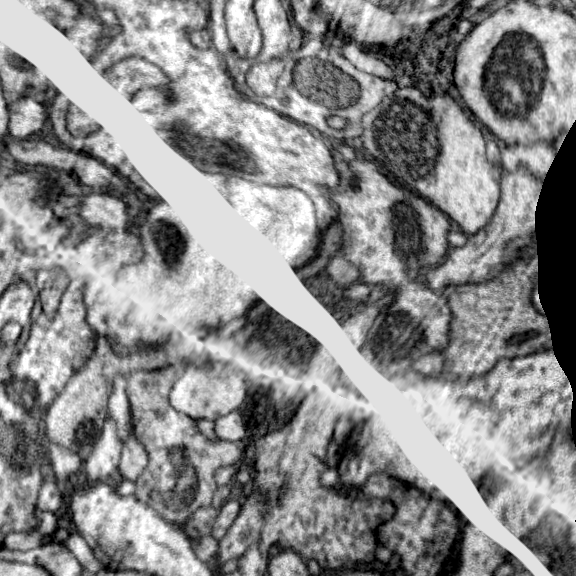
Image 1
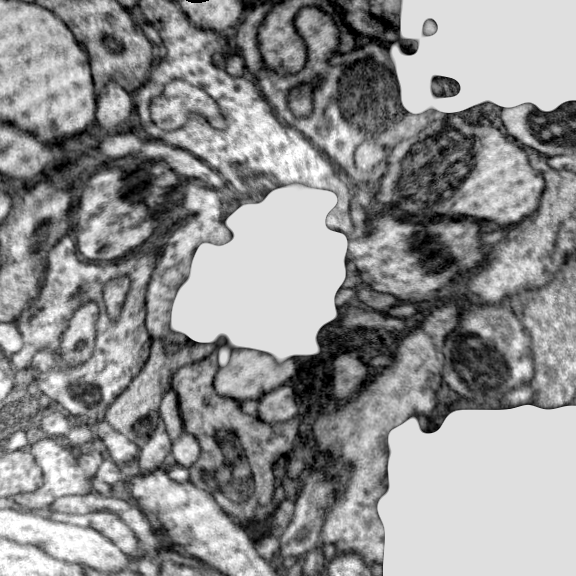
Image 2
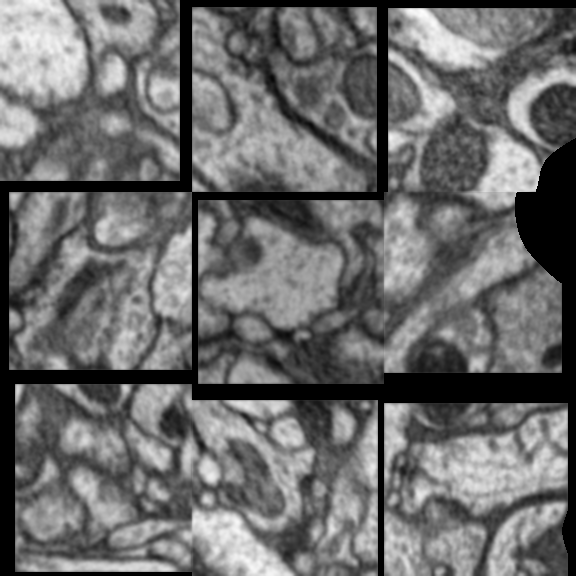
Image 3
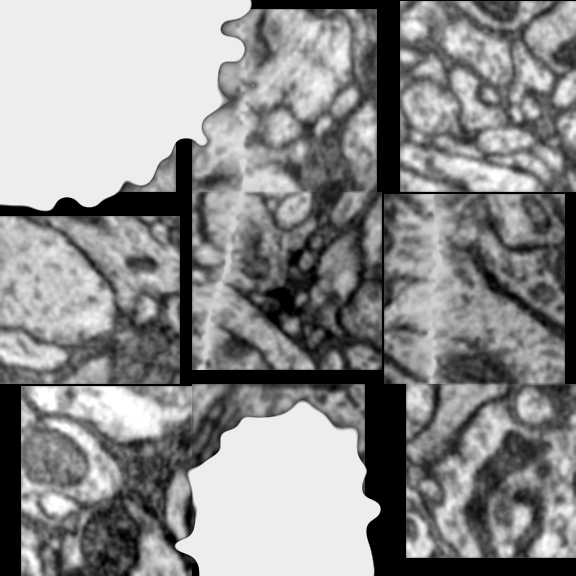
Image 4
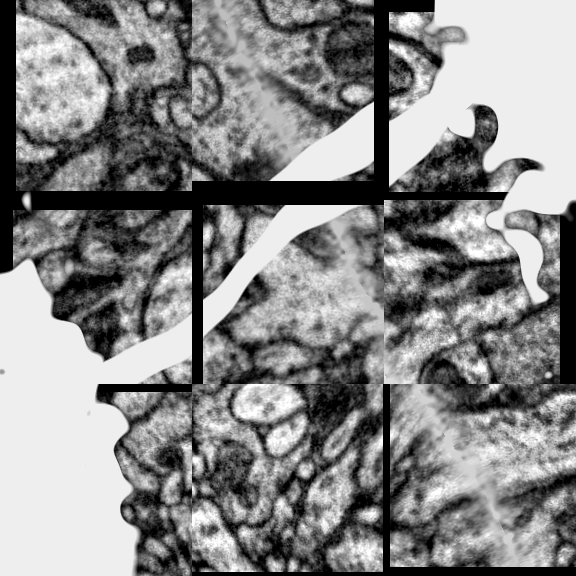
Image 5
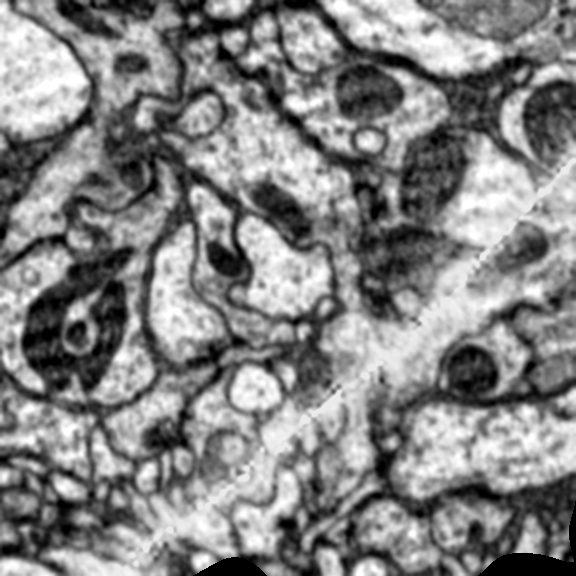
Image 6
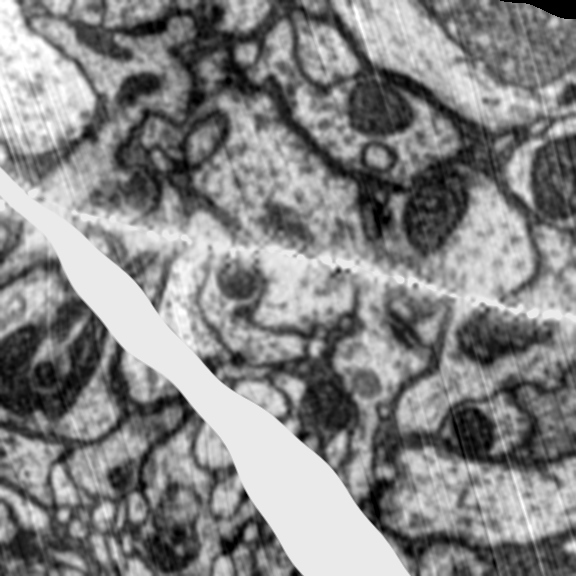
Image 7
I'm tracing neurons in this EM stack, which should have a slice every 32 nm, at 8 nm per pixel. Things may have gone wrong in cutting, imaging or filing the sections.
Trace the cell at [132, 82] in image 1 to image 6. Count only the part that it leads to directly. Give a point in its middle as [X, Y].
[206, 112]

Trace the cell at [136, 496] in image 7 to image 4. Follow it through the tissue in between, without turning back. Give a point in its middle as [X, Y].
[207, 255]

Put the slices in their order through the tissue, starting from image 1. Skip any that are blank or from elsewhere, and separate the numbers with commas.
1, 2, 3, 4, 5, 6, 7

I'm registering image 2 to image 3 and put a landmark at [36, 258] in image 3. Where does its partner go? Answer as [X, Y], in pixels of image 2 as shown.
[26, 275]

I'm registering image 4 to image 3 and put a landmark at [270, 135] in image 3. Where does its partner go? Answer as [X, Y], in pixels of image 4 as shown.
[476, 308]

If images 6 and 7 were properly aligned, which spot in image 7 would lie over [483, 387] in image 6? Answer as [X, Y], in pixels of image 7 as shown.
[479, 444]

